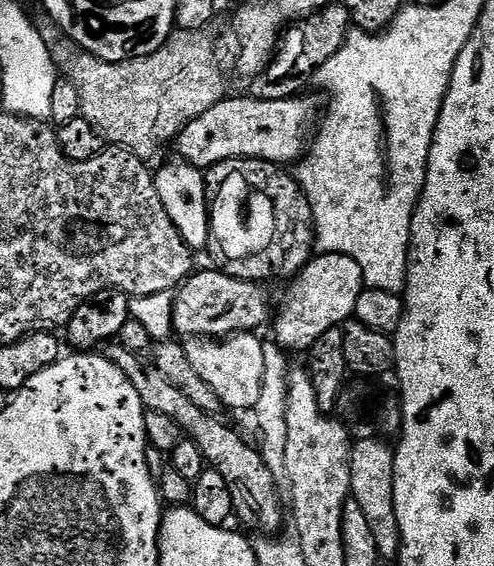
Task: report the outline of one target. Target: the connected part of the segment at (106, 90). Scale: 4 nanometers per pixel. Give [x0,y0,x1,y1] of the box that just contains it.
[35,16,227,160]

